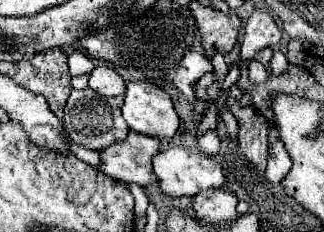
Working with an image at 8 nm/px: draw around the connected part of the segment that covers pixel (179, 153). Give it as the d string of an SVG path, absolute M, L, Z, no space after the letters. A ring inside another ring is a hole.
M170 147L166 151L160 151L152 159L152 165L154 165L154 173L160 179L160 189L170 197L182 197L182 195L194 197L204 189L221 188L226 185L225 174L218 161L214 161L204 153L190 151L186 147Z

